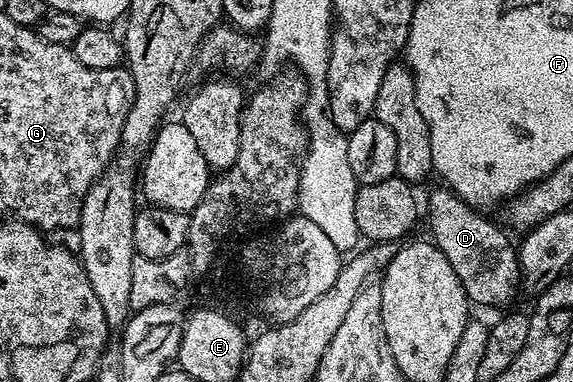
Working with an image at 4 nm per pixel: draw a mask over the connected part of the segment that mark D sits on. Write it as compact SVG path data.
M439 188L428 194L428 226L432 229L431 241L435 242L437 248L450 260L450 268L462 280L462 288L466 292L469 303L480 306L504 306L516 294L516 286L521 285L520 259L517 247L511 242L494 223L488 218L483 218L481 211L475 206L469 206L463 202L453 190Z

